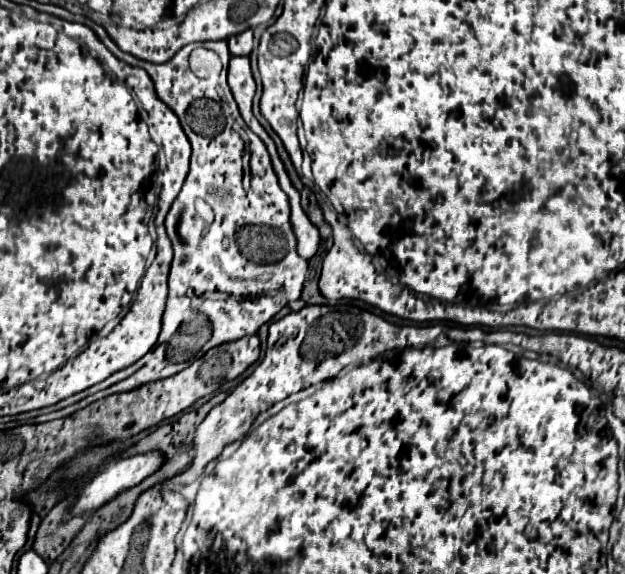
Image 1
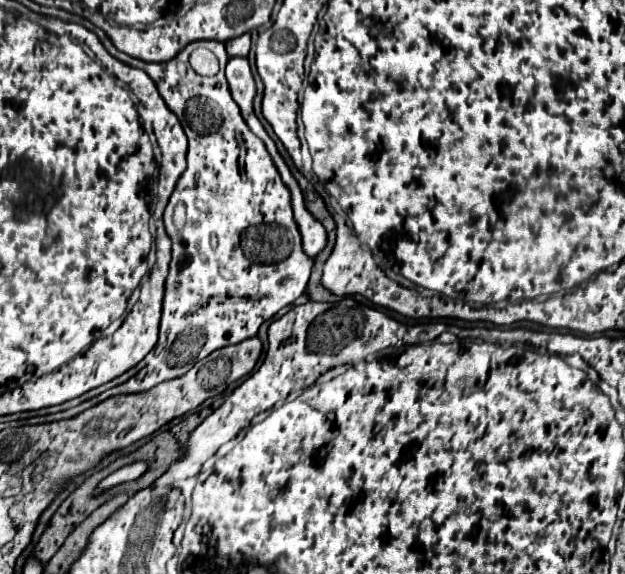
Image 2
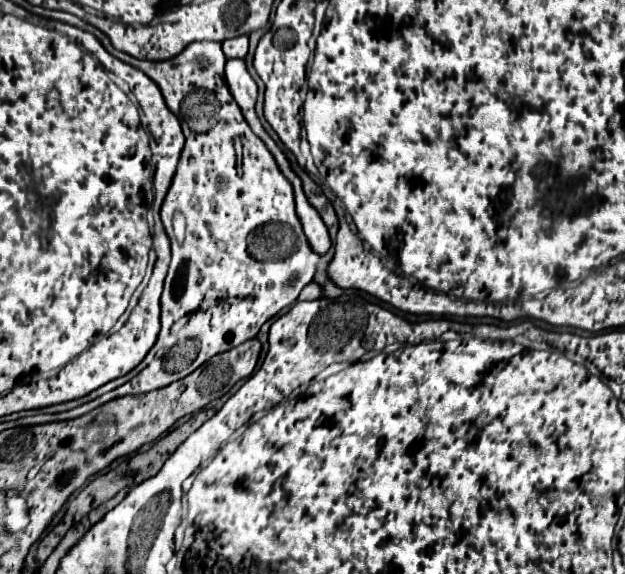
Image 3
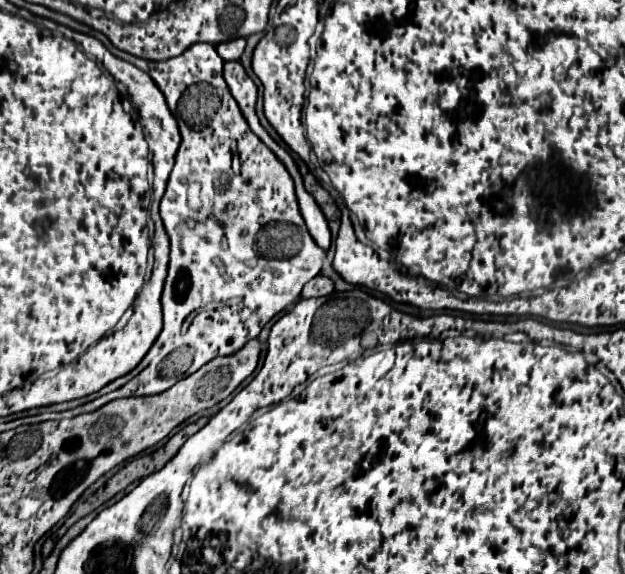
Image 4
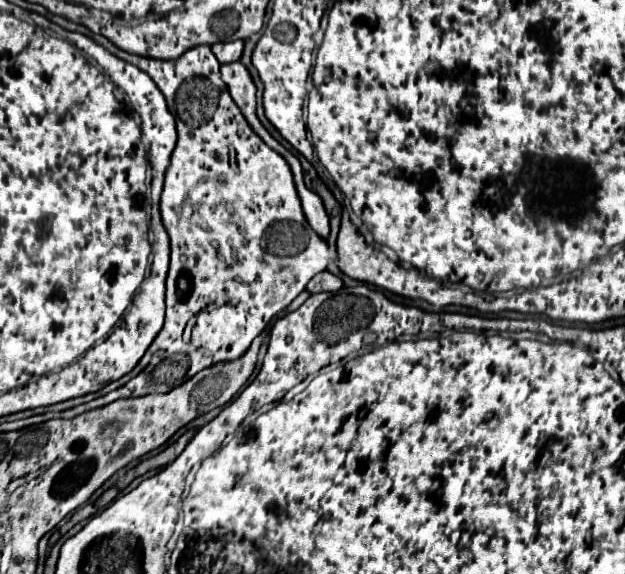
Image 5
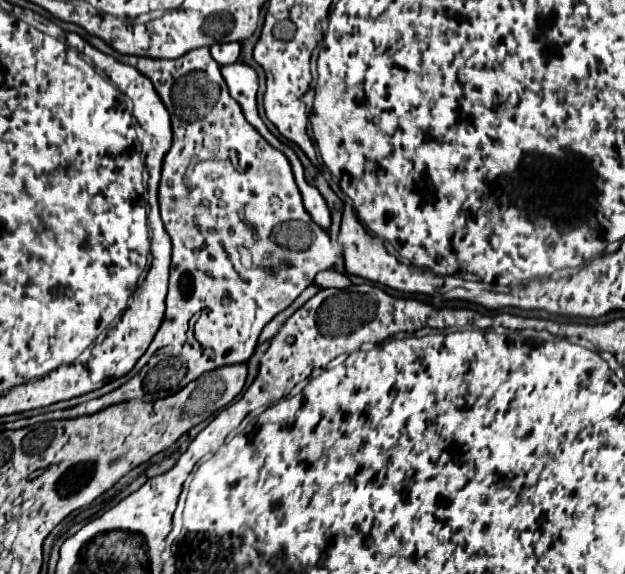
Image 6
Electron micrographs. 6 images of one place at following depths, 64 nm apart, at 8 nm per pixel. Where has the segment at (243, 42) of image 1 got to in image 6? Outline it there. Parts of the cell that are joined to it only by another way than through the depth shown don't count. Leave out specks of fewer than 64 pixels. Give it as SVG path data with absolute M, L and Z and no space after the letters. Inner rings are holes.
M230 42L230 44L216 44L216 46L210 46L212 50L212 58L224 66L224 64L234 64L240 56L240 44L238 42Z

